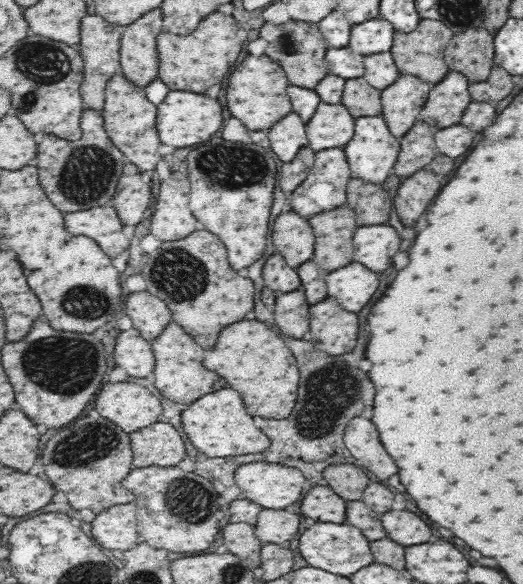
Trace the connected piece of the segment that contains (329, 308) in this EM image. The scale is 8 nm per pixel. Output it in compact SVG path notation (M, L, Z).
M326 298L316 306L310 306L310 336L316 348L320 346L332 356L342 354L354 346L356 332L358 316L346 312L336 298Z

